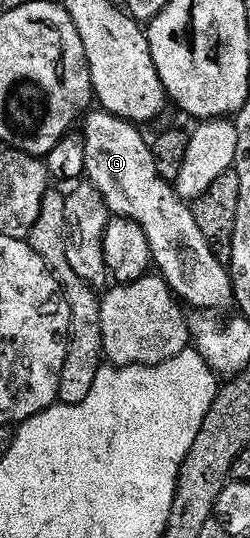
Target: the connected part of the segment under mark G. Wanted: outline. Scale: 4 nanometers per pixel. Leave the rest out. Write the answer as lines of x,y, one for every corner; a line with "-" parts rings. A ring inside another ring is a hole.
90,113
84,119
83,139
86,150
84,177
103,196
110,215
130,218
143,228
153,253
153,266
169,289
182,303
190,302
197,312
217,312
234,305
233,280
226,263
199,232
193,207
178,197
176,189
159,176
153,159
153,147
138,127
114,114
-
93,114
93,115
92,115
-
90,117
90,118
89,118
-
89,118
89,119
88,119

